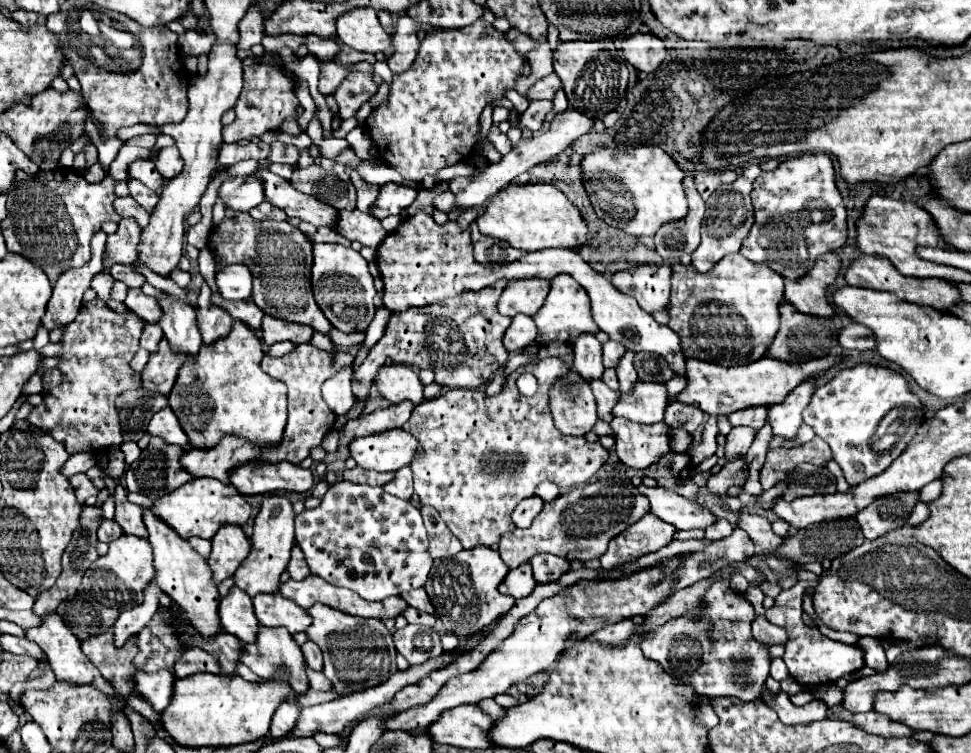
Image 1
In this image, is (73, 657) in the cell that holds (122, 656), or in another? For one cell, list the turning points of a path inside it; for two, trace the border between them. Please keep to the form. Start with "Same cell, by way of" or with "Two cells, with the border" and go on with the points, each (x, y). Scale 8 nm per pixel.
Two cells, with the border (80, 639), (81, 650), (84, 652), (84, 655), (98, 668), (104, 679), (115, 688), (114, 697)

